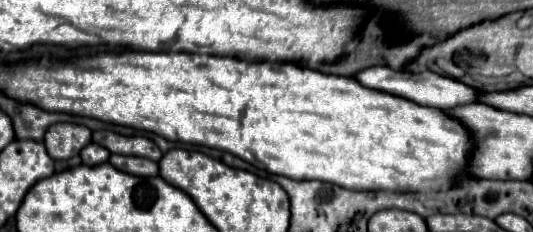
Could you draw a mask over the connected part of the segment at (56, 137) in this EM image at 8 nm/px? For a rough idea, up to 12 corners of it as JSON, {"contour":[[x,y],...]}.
{"contour":[[54,124],[44,146],[54,160],[68,160],[90,144],[80,124]]}

